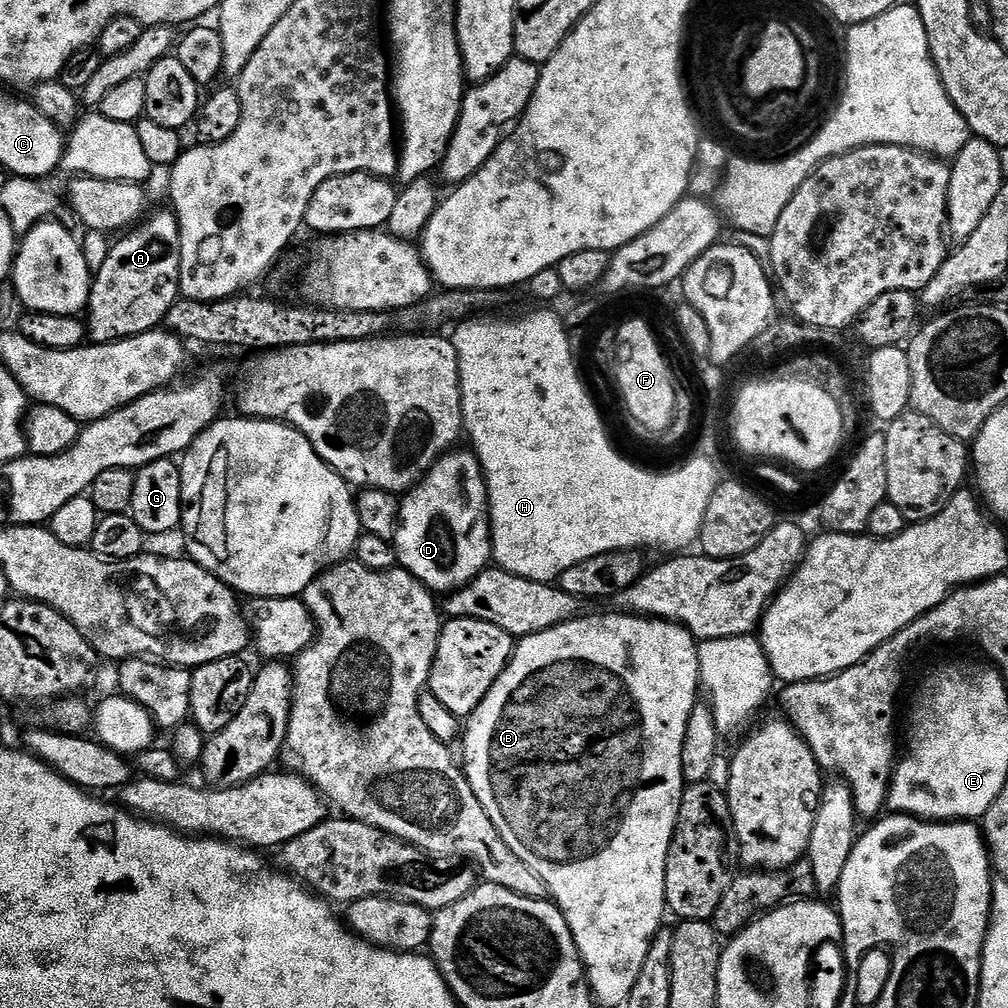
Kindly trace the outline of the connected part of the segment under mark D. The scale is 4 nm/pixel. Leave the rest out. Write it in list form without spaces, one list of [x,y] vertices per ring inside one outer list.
[[[449,450],[437,460],[435,466],[429,472],[425,472],[424,477],[420,479],[420,483],[415,485],[400,500],[400,521],[396,524],[396,535],[394,537],[394,547],[396,550],[396,559],[399,567],[405,568],[410,574],[414,574],[414,578],[418,578],[427,586],[429,592],[433,594],[447,594],[456,591],[457,588],[468,584],[478,573],[484,571],[493,563],[492,558],[492,521],[488,519],[488,487],[484,484],[484,472],[480,469],[480,463],[475,452],[465,450],[465,452],[456,452],[457,450]]]

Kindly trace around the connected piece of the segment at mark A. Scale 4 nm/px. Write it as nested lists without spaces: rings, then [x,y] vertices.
[[[166,208],[135,225],[122,240],[116,241],[99,268],[95,269],[86,309],[86,336],[94,344],[109,344],[157,329],[164,321],[170,306],[180,298],[181,238],[180,224],[175,213]]]

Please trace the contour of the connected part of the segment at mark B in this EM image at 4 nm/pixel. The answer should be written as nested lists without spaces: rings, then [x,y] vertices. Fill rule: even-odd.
[[[611,610],[605,616],[586,616],[573,618],[564,624],[555,624],[545,632],[525,636],[515,645],[515,652],[504,672],[490,686],[489,692],[481,704],[467,717],[466,727],[462,732],[464,740],[464,760],[462,767],[468,777],[470,786],[482,802],[490,822],[498,830],[502,842],[538,878],[542,878],[548,887],[548,896],[560,909],[570,926],[570,934],[578,946],[584,972],[588,976],[588,987],[593,997],[604,1004],[623,1005],[635,984],[635,980],[646,962],[647,952],[651,948],[656,933],[661,931],[660,924],[666,917],[664,903],[664,883],[666,882],[666,858],[672,845],[672,835],[678,822],[680,800],[684,796],[686,781],[682,774],[682,742],[690,714],[698,703],[700,688],[700,667],[696,649],[698,641],[688,629],[671,620],[660,620],[647,616],[625,614]]]

